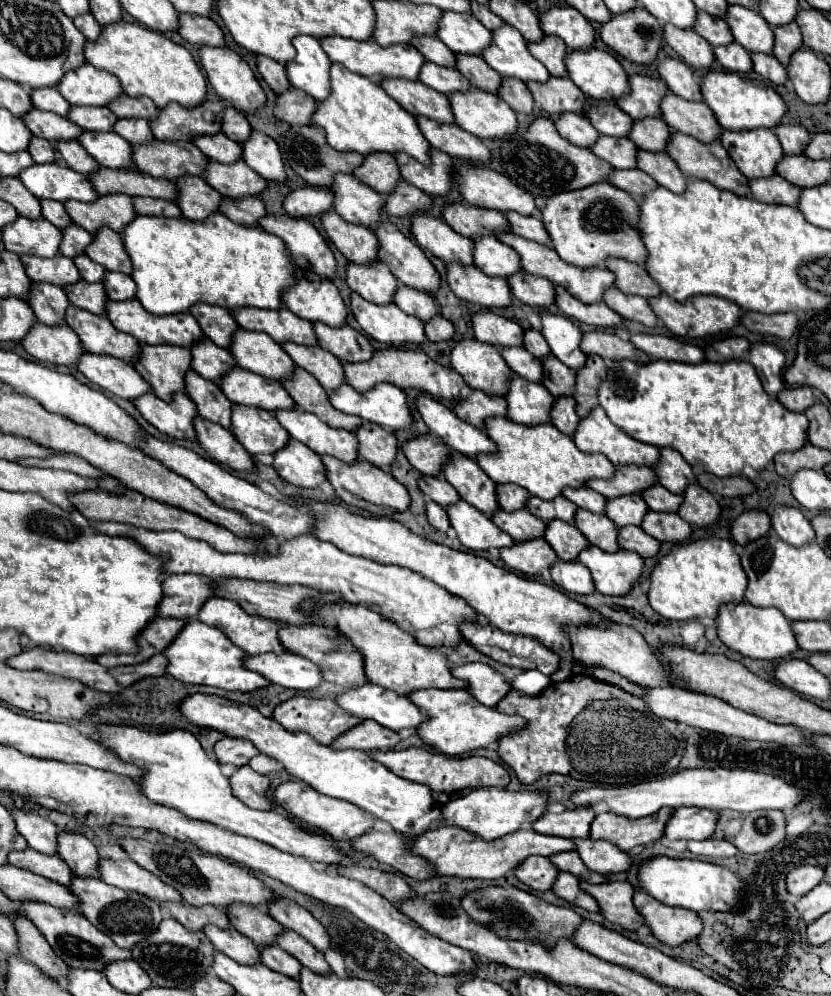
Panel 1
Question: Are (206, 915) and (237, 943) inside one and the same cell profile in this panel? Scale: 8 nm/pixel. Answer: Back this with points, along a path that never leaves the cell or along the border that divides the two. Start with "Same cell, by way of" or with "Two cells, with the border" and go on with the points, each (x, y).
Two cells, with the border (204, 931), (204, 929), (208, 925), (216, 926), (221, 930), (228, 930), (230, 927)

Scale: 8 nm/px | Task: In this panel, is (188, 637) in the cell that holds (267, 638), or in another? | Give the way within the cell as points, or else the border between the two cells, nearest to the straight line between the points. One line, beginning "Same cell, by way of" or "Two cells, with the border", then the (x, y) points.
Two cells, with the border (198, 619), (206, 625), (221, 630), (237, 648), (246, 652), (246, 655)

